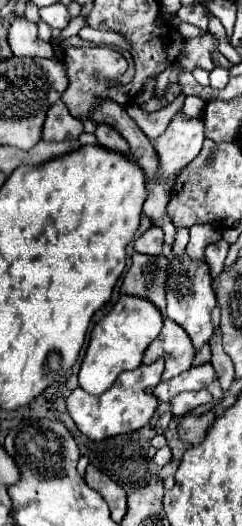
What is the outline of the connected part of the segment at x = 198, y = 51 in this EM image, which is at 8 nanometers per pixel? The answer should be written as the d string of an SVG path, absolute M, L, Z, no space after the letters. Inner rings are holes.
M206 32L202 36L188 38L186 46L184 46L184 52L180 54L180 58L176 62L180 62L180 66L186 68L186 70L202 66L210 72L210 70L214 70L212 54L216 50L218 50L218 38L212 32Z

